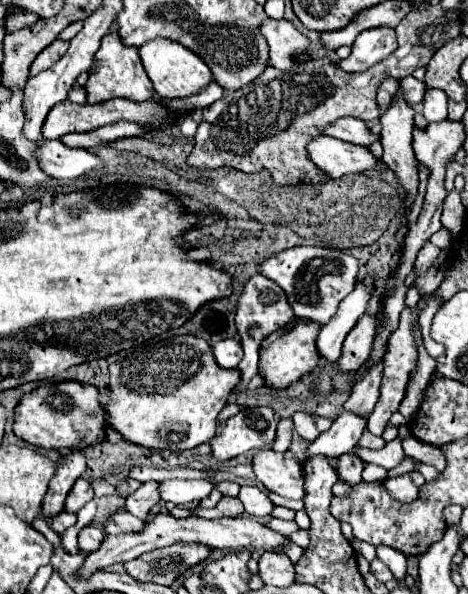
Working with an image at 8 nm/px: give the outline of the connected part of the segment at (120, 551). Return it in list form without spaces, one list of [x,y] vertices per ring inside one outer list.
[[[168,511],[156,515],[150,523],[144,525],[142,531],[138,533],[130,533],[130,535],[106,535],[106,539],[102,541],[102,547],[98,547],[94,553],[90,553],[86,557],[86,563],[80,571],[82,577],[88,577],[94,571],[100,571],[112,563],[124,563],[124,561],[132,561],[136,557],[140,557],[142,553],[160,549],[160,547],[168,547],[174,543],[200,543],[206,545],[210,549],[264,549],[270,551],[276,545],[284,545],[288,543],[288,539],[268,527],[264,527],[262,523],[254,521],[252,517],[222,517],[222,519],[200,519],[200,517],[184,517],[184,519],[176,519],[174,515],[170,515]]]

